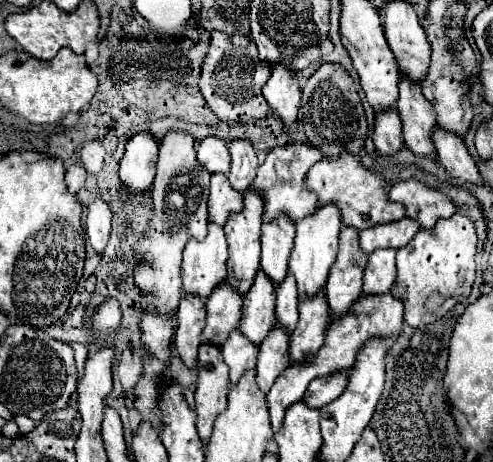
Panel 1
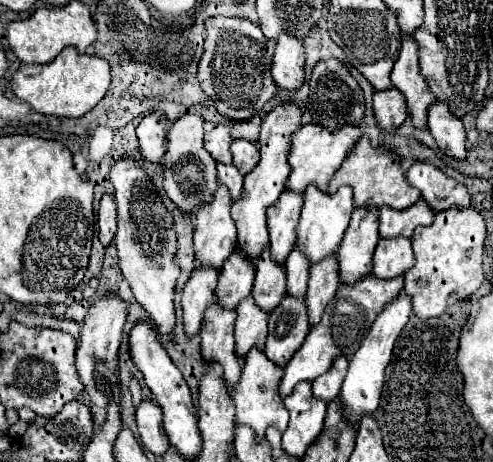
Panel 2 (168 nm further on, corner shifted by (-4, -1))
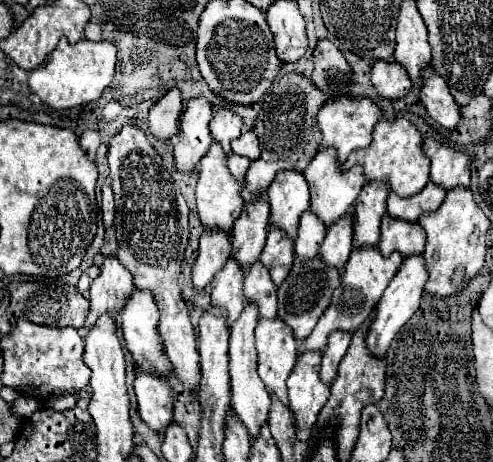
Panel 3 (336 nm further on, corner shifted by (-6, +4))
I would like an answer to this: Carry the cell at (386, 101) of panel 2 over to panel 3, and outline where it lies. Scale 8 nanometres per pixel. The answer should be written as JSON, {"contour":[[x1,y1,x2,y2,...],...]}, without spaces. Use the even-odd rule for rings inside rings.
{"contour":[[376,59,372,63,372,85,378,89,382,97,398,99,404,97,412,89,412,81,406,69,398,61]]}

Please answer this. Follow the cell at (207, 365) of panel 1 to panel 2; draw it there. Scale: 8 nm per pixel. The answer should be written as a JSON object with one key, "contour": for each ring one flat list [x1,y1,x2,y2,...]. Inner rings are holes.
{"contour":[[216,302,206,310,200,328,200,354,206,366,220,364,224,370,224,382,234,388,242,376,242,368,234,356,234,316,236,312,226,312,216,306]]}

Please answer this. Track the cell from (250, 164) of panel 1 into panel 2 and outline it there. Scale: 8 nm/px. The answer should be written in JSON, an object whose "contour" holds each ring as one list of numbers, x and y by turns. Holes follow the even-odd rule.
{"contour":[[234,140,230,150,232,150,232,156,234,156,234,166,240,170,242,176,246,176,260,160,258,146,248,142,248,140]]}

